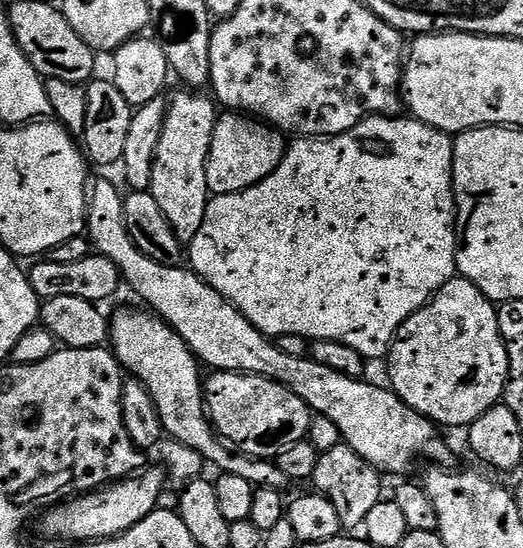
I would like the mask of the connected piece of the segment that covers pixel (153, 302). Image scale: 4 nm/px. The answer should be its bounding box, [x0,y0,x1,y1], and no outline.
[87,182,449,475]

